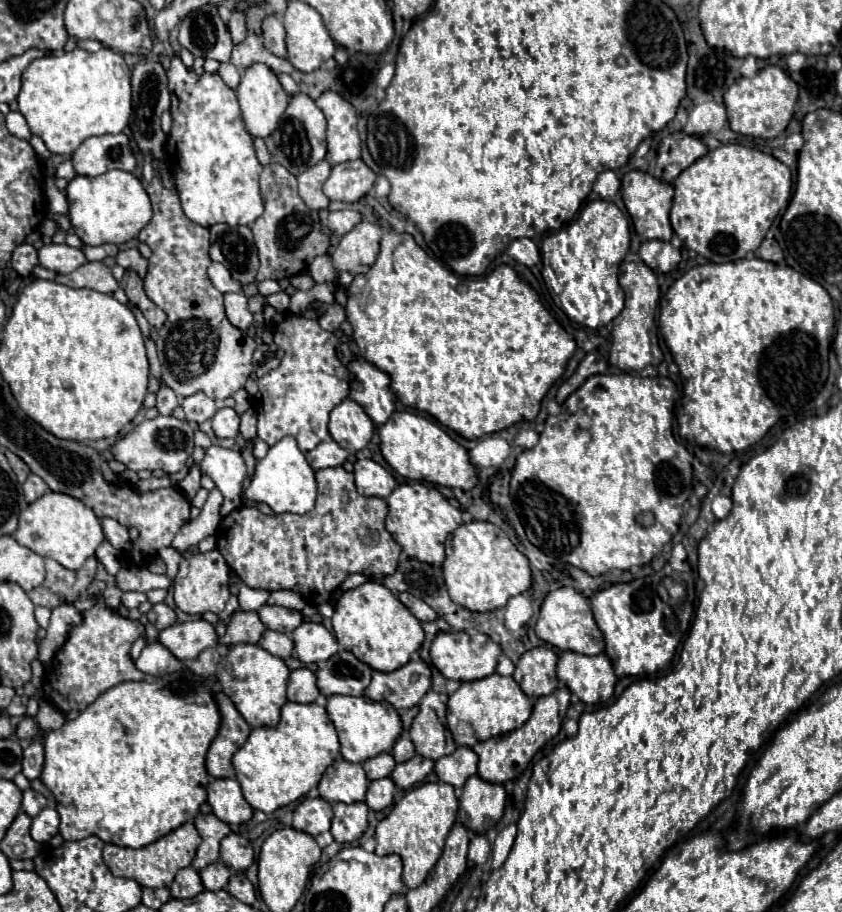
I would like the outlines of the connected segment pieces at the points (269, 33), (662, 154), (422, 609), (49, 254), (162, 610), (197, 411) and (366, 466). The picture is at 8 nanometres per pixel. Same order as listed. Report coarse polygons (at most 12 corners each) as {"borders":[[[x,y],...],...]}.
{"borders":[[[277,17],[263,21],[263,41],[273,55],[287,57],[285,27]],[[671,133],[657,151],[653,174],[673,183],[707,147],[697,137]],[[399,593],[399,601],[419,619],[435,621],[437,613],[411,593]],[[51,243],[39,249],[39,265],[71,273],[85,263],[83,251]],[[157,603],[147,613],[149,623],[165,629],[175,623],[175,611]],[[205,393],[185,397],[187,421],[203,423],[217,411]],[[371,459],[355,463],[357,491],[387,497],[395,477]]]}

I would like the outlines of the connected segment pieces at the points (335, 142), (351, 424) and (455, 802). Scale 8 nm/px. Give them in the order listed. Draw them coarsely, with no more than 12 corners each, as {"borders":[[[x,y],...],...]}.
{"borders":[[[337,93],[317,107],[327,119],[327,159],[361,157],[357,113]],[[353,399],[331,411],[331,437],[349,453],[373,435],[373,421]],[[447,783],[403,795],[377,825],[377,855],[419,887],[443,853],[459,799]]]}

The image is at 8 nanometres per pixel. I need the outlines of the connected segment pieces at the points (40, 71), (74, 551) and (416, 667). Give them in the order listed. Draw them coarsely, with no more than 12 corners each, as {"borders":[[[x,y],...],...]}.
{"borders":[[[107,47],[35,59],[19,113],[73,155],[131,117],[131,71]],[[45,493],[19,515],[19,545],[75,571],[105,541],[81,501]],[[423,661],[373,673],[365,697],[415,707],[431,687]]]}

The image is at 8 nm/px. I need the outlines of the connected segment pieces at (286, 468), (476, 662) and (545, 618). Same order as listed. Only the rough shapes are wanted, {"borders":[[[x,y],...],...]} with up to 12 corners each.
{"borders":[[[293,437],[257,461],[241,496],[275,513],[315,507],[315,471]],[[439,633],[429,649],[445,679],[495,673],[501,647],[487,635]],[[571,587],[545,597],[535,635],[561,651],[599,655],[603,633]]]}

